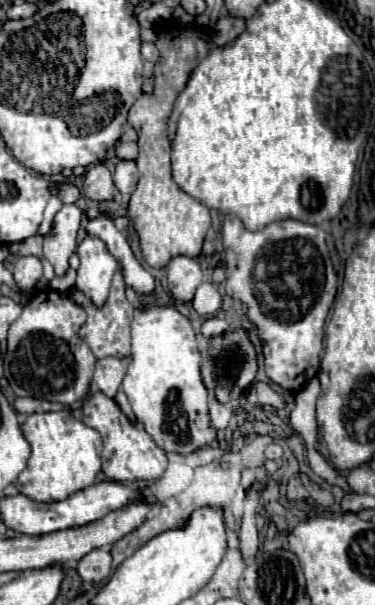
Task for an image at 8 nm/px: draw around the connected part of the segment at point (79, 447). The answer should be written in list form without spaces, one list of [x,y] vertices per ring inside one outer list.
[[[70,409],[56,413],[32,413],[24,425],[22,433],[30,443],[30,459],[26,469],[20,473],[16,487],[22,495],[34,501],[62,501],[64,497],[94,483],[100,471],[102,437],[96,429],[76,421]]]

